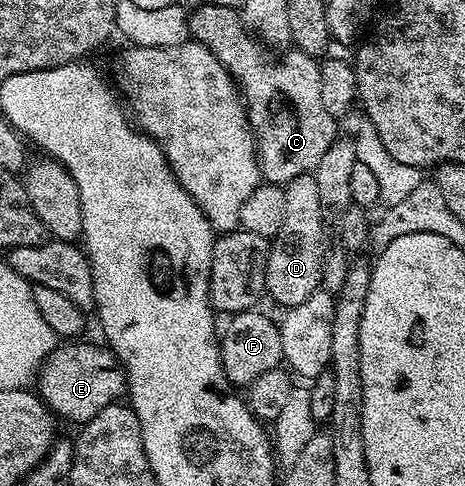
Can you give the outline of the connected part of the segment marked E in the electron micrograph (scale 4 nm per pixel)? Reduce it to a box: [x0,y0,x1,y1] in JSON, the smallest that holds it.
[36,340,126,424]

